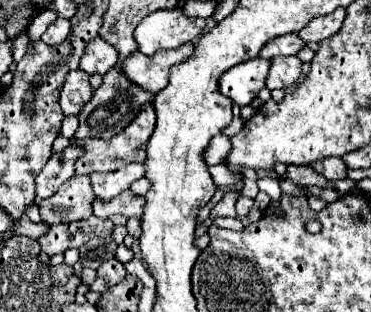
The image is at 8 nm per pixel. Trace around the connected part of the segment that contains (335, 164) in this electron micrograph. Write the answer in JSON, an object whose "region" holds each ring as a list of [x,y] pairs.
{"region":[[[325,158],[325,160],[311,164],[311,168],[317,170],[319,174],[323,174],[327,180],[347,178],[347,170],[349,170],[341,158]]]}

